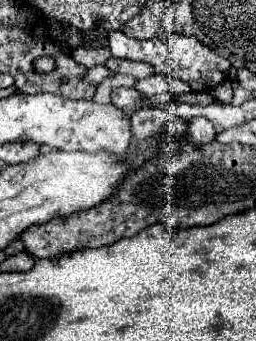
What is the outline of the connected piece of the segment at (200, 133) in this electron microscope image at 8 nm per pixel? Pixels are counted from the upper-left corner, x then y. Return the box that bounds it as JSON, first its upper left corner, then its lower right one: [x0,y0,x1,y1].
[183,116,215,146]

